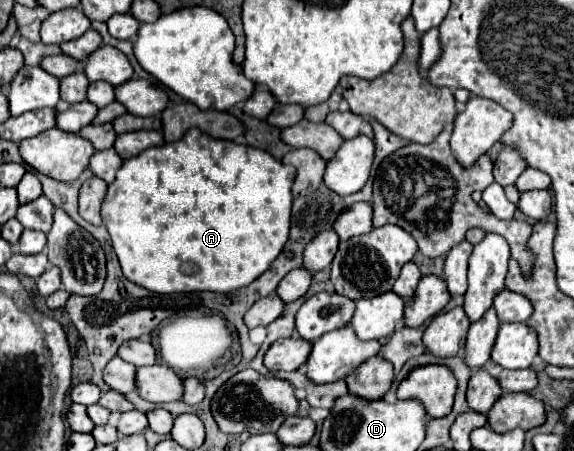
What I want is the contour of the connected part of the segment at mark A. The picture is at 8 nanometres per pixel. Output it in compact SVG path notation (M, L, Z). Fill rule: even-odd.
M192 128L184 134L182 140L178 142L166 142L162 146L152 146L148 150L144 150L142 154L138 154L136 158L128 158L124 160L122 168L116 174L116 180L108 186L106 198L102 202L102 220L110 232L112 238L112 248L120 260L122 272L124 276L142 286L148 288L150 292L158 292L158 294L174 294L174 292L202 292L202 290L210 290L210 292L232 292L238 288L248 286L250 282L254 282L262 272L268 270L268 266L276 260L276 256L282 252L286 240L288 240L288 232L290 232L290 212L292 212L292 182L296 176L296 168L282 164L280 160L276 160L272 154L268 154L266 150L260 148L252 148L246 144L236 144L232 140L220 140L220 138L212 138L208 134L204 134L198 128Z

